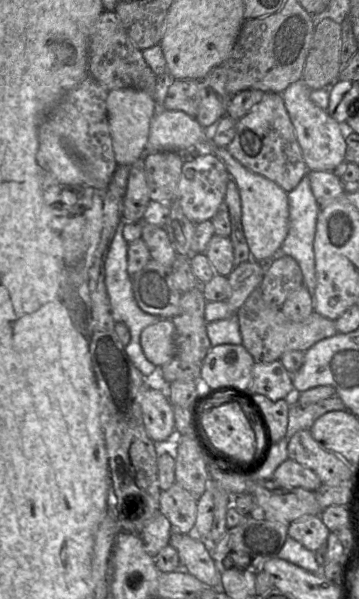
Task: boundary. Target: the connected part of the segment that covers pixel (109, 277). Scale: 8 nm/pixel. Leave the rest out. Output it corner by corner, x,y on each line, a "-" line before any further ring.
122,220
119,223
105,263
105,284
110,300
111,312
116,323
122,322
130,330
131,340
125,349
134,365
145,377
155,376
155,379
157,381
161,381
160,368
156,367
154,364
148,361
144,355
141,347
141,333
146,327
153,325
162,318
160,316
151,315
144,312
136,302
133,293
132,278
129,276
127,271
127,253
129,244
125,240
123,234
126,223
127,222
125,220

